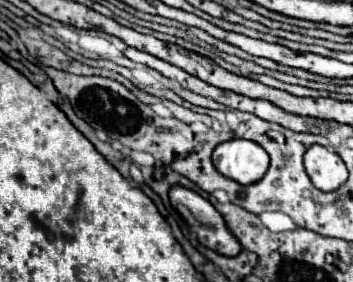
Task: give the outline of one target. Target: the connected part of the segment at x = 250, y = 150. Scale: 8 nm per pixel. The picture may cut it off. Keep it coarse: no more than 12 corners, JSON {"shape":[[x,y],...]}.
{"shape":[[227,140],[213,164],[225,178],[255,184],[269,154],[251,140]]}

